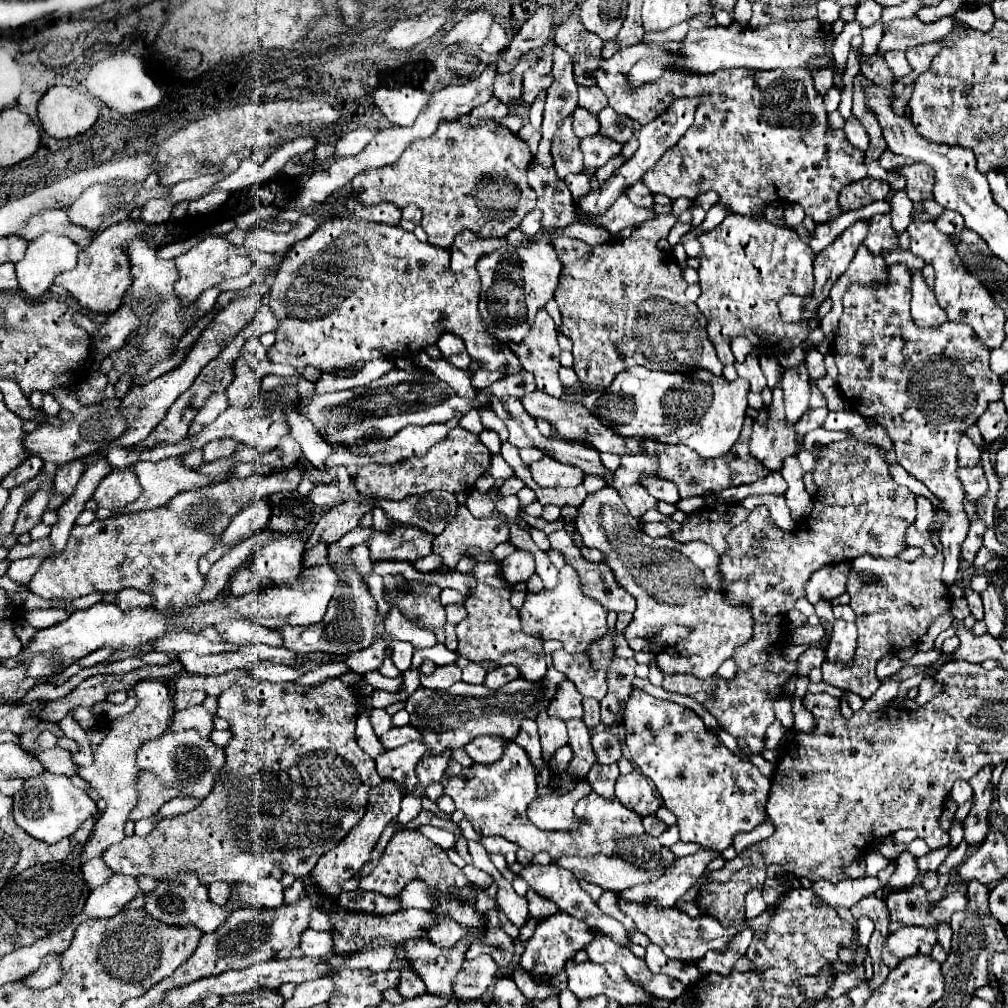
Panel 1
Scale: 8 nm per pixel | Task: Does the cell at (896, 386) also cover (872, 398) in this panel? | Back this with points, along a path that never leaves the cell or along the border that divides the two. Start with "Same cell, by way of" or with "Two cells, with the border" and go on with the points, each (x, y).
Same cell, by way of (881, 387)

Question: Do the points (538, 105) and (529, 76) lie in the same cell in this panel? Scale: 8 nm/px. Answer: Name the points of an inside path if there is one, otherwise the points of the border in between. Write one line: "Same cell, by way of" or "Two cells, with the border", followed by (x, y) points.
Two cells, with the border (527, 107), (531, 106), (531, 104), (536, 100), (536, 97), (538, 97), (538, 95), (541, 92), (546, 93)

